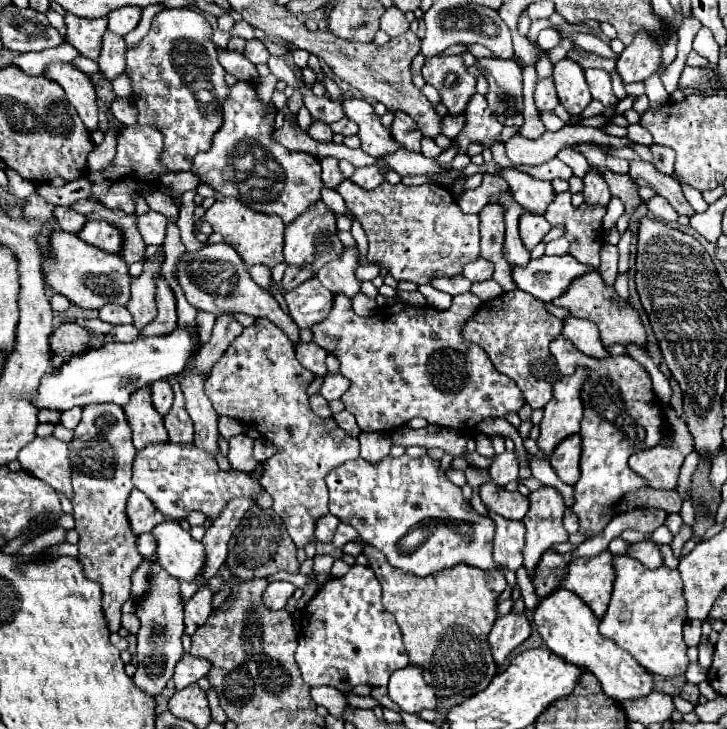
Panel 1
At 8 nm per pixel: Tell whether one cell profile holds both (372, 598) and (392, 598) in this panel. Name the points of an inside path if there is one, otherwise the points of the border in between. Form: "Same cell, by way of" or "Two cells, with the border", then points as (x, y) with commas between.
Two cells, with the border (368, 565), (376, 573), (377, 579), (382, 586), (382, 603), (386, 611), (389, 611), (395, 617), (396, 623), (402, 632), (409, 664)

